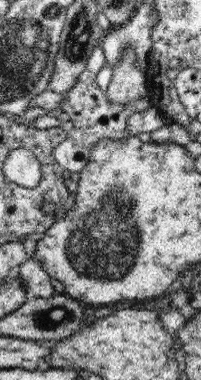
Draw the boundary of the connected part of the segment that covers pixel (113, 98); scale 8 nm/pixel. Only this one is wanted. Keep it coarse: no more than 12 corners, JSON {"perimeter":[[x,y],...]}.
{"perimeter":[[131,45],[113,67],[106,91],[111,105],[144,97],[146,72]]}

